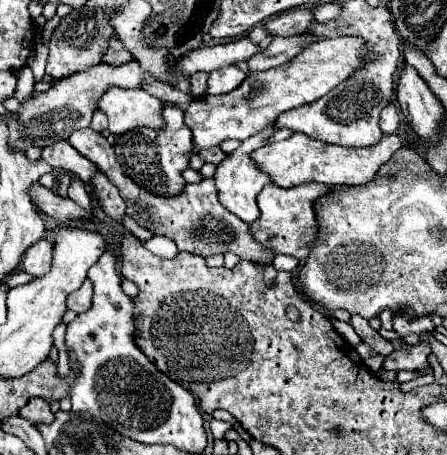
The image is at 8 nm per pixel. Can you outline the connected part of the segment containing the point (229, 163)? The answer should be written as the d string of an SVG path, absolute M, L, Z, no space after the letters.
M270 123L270 125L266 125L262 131L258 131L256 135L252 135L252 137L240 141L238 149L234 149L232 153L226 155L226 159L218 165L216 175L214 175L216 185L218 185L220 203L222 203L228 211L232 211L234 215L238 215L242 221L246 221L246 223L258 219L260 213L258 213L258 205L256 205L256 195L264 189L264 185L270 183L268 175L264 175L264 171L254 163L254 159L250 157L250 153L256 151L256 149L260 149L260 147L270 139L270 135L272 135L274 131L276 131L276 123Z

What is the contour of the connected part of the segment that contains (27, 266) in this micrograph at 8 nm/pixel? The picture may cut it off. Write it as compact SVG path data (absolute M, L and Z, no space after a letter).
M42 239L26 251L20 265L22 265L24 273L28 273L32 277L40 277L50 269L50 259L52 259L52 243Z

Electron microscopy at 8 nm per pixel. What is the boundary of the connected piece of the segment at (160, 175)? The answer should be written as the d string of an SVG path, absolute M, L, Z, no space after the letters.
M164 105L164 129L134 129L132 133L124 133L116 139L114 151L118 163L122 163L124 173L142 189L162 195L174 197L184 187L186 181L182 177L184 169L190 167L190 151L192 151L192 133L184 123L184 111L172 105Z

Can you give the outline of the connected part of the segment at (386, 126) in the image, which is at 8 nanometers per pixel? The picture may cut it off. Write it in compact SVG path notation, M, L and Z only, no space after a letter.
M386 105L380 113L380 129L382 133L394 133L398 129L398 121L400 121L400 115L398 115L398 109L394 105Z

